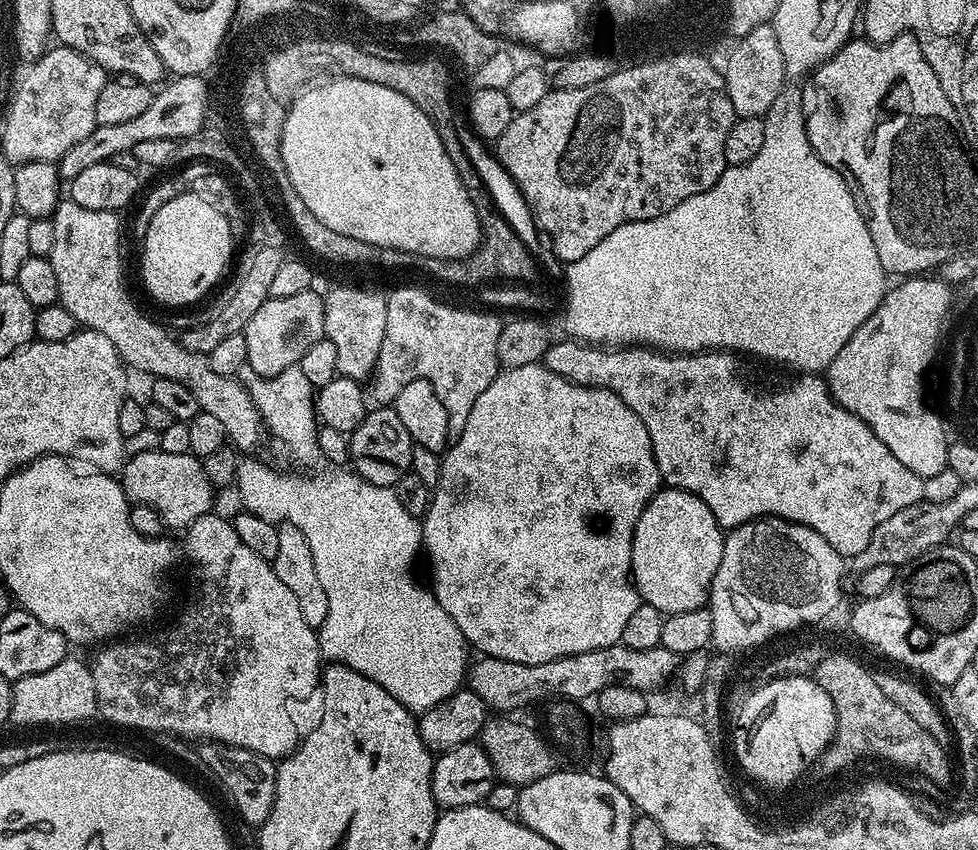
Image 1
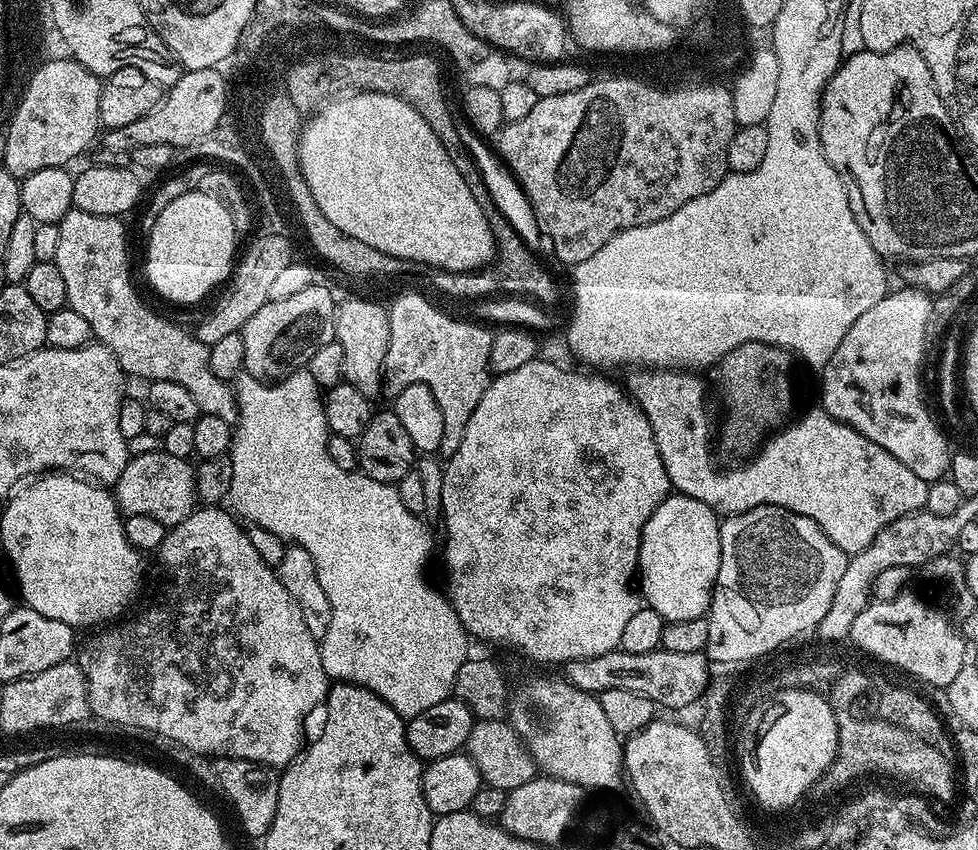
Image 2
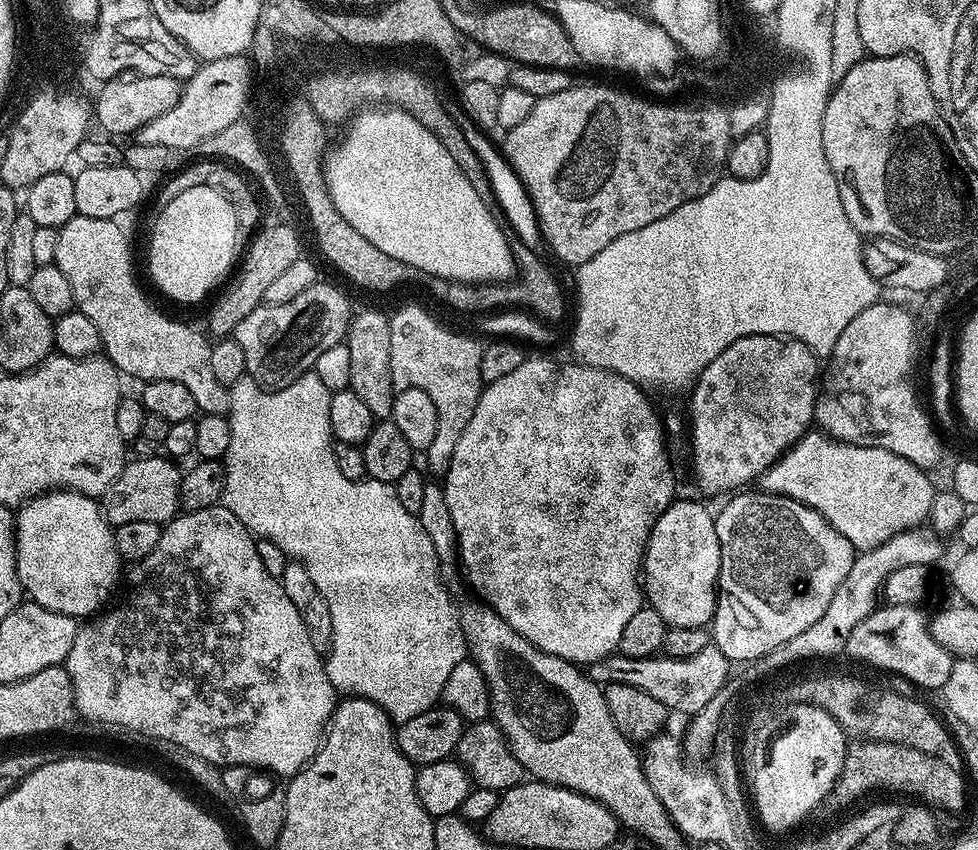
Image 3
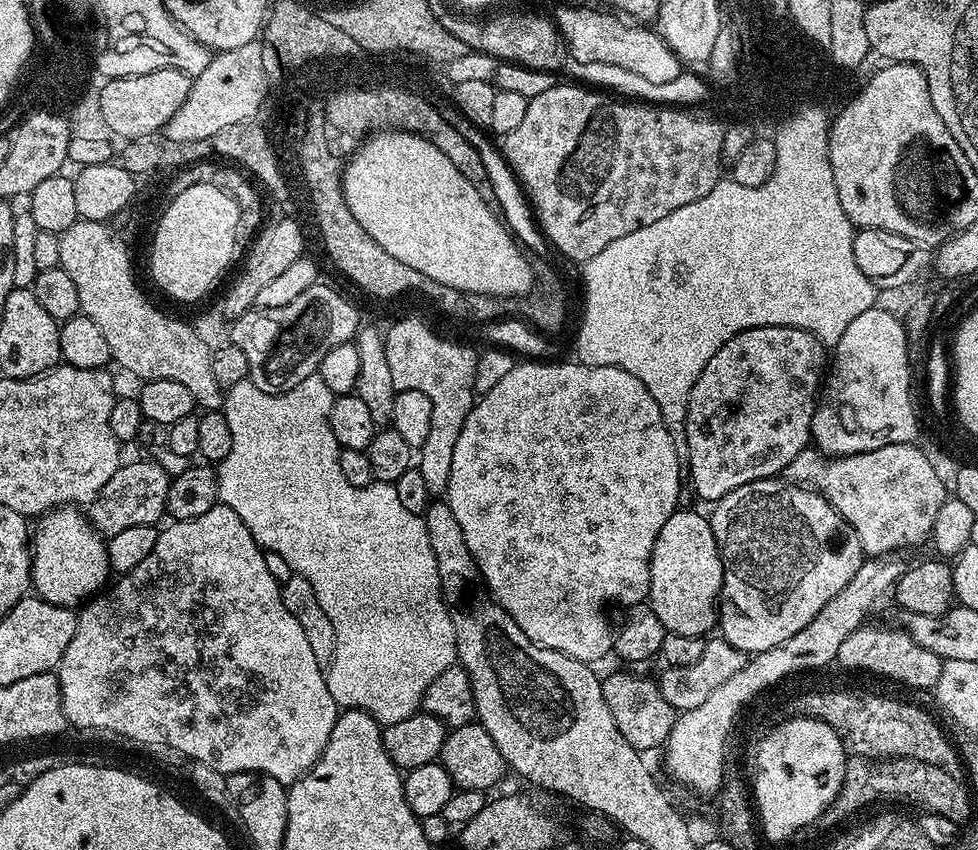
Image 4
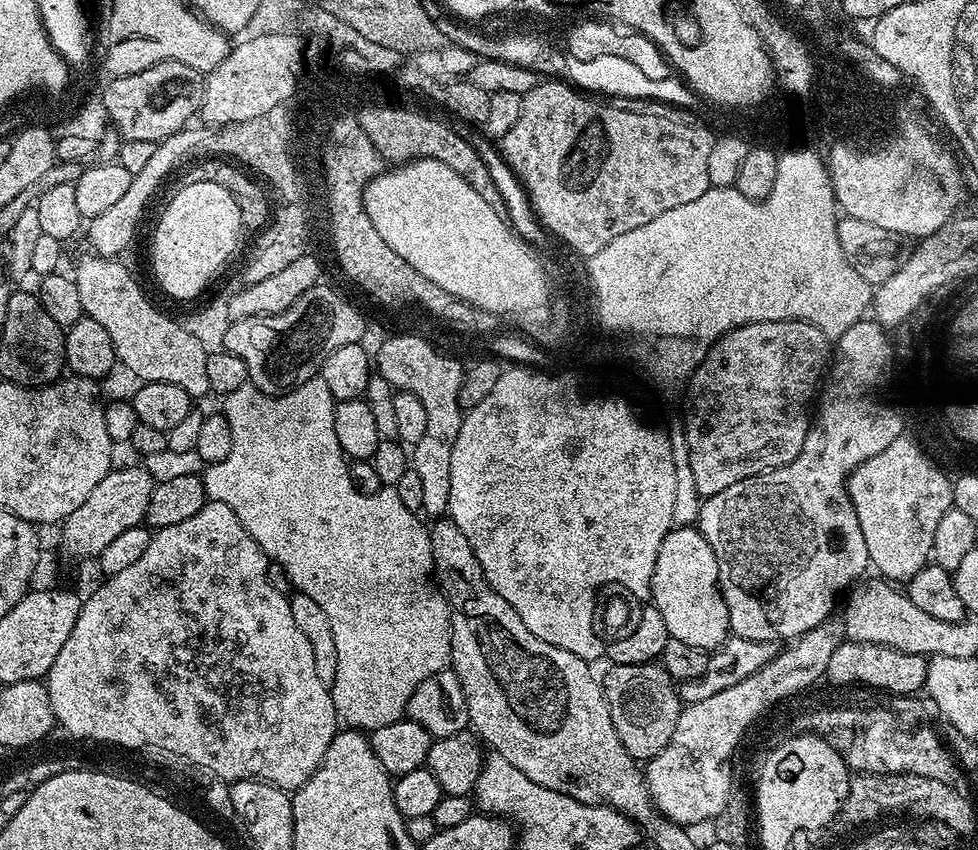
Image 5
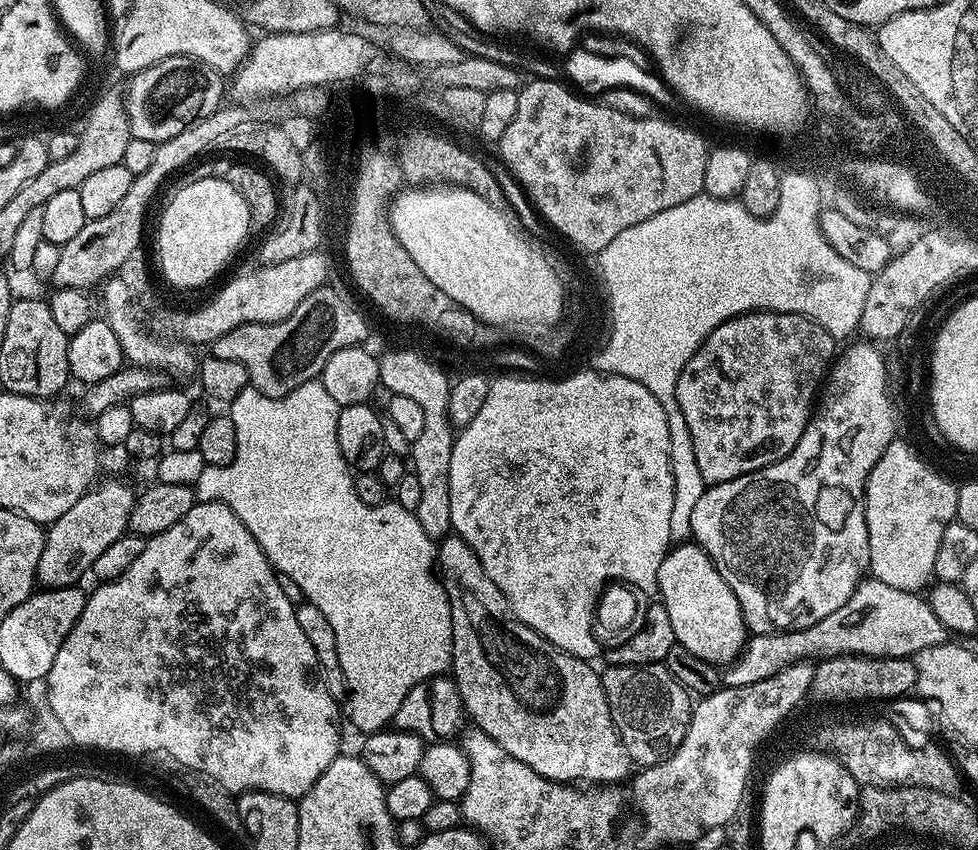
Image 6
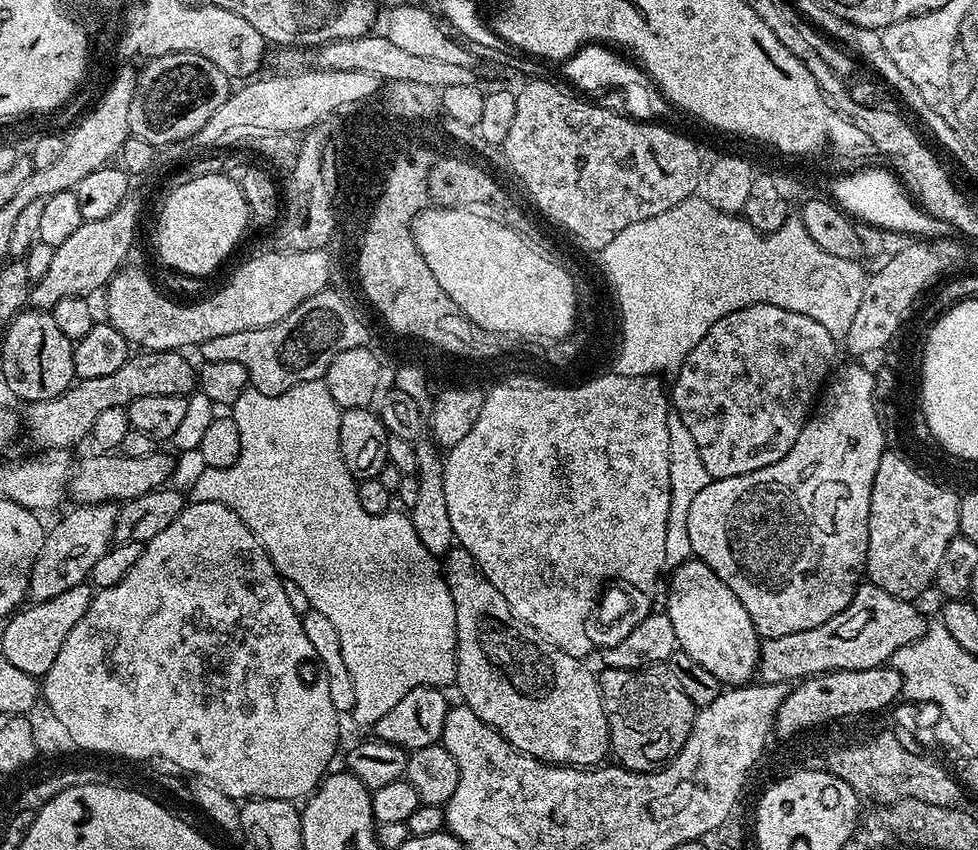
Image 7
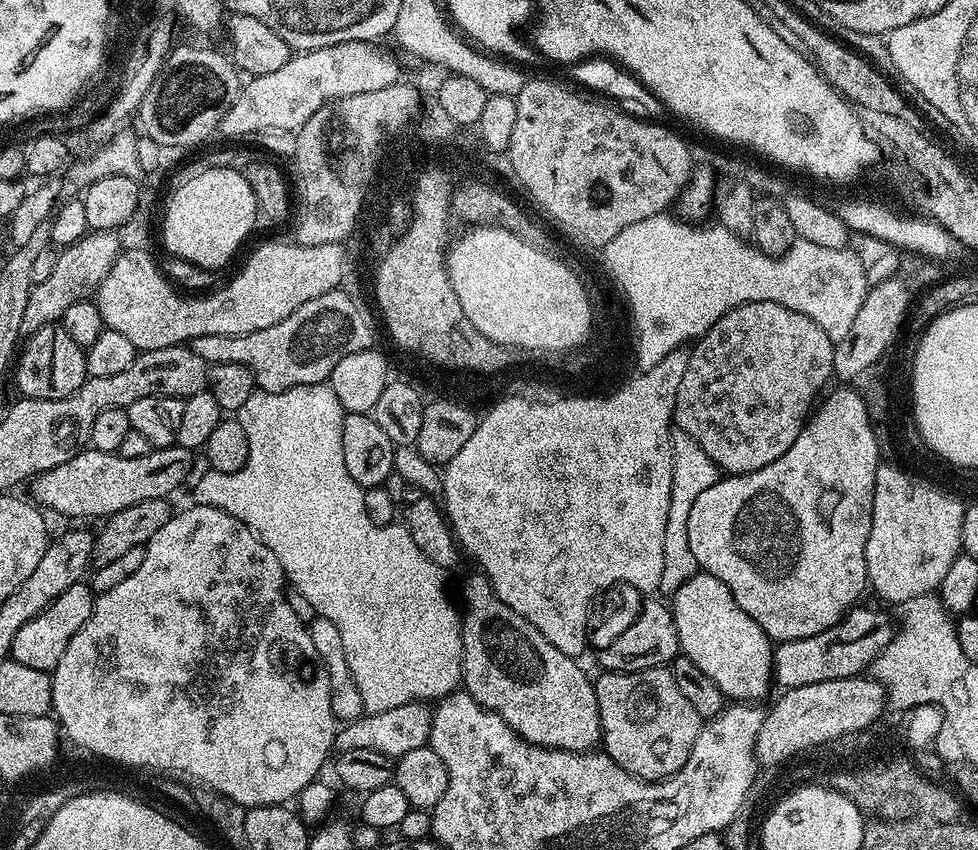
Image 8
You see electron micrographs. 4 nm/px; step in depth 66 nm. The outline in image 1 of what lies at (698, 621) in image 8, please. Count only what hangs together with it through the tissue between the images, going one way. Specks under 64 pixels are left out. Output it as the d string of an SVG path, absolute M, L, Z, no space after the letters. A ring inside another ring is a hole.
M661 487L656 497L642 510L632 543L632 582L643 603L654 606L665 614L682 614L682 610L698 610L710 600L712 579L722 562L725 533L710 514L710 506L694 494L680 488Z

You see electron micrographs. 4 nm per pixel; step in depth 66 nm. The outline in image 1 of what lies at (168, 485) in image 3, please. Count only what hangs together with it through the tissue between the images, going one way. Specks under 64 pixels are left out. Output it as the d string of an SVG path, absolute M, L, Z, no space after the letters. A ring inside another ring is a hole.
M159 450L128 456L122 469L124 493L132 504L154 506L162 514L165 529L187 530L198 518L213 511L214 489L206 476L201 457L186 454L166 454Z

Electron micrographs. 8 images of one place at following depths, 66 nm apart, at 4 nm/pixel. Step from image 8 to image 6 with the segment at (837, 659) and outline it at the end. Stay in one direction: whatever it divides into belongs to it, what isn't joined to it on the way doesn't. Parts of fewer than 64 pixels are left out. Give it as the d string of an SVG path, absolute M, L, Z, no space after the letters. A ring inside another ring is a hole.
M865 578L854 594L846 598L846 606L838 606L834 614L826 614L826 618L814 622L814 626L793 632L749 635L738 659L723 669L722 684L725 688L750 686L764 678L774 678L774 674L795 664L826 660L832 656L915 658L922 650L945 643L949 636L923 595L894 590L894 586L886 586L886 582Z

